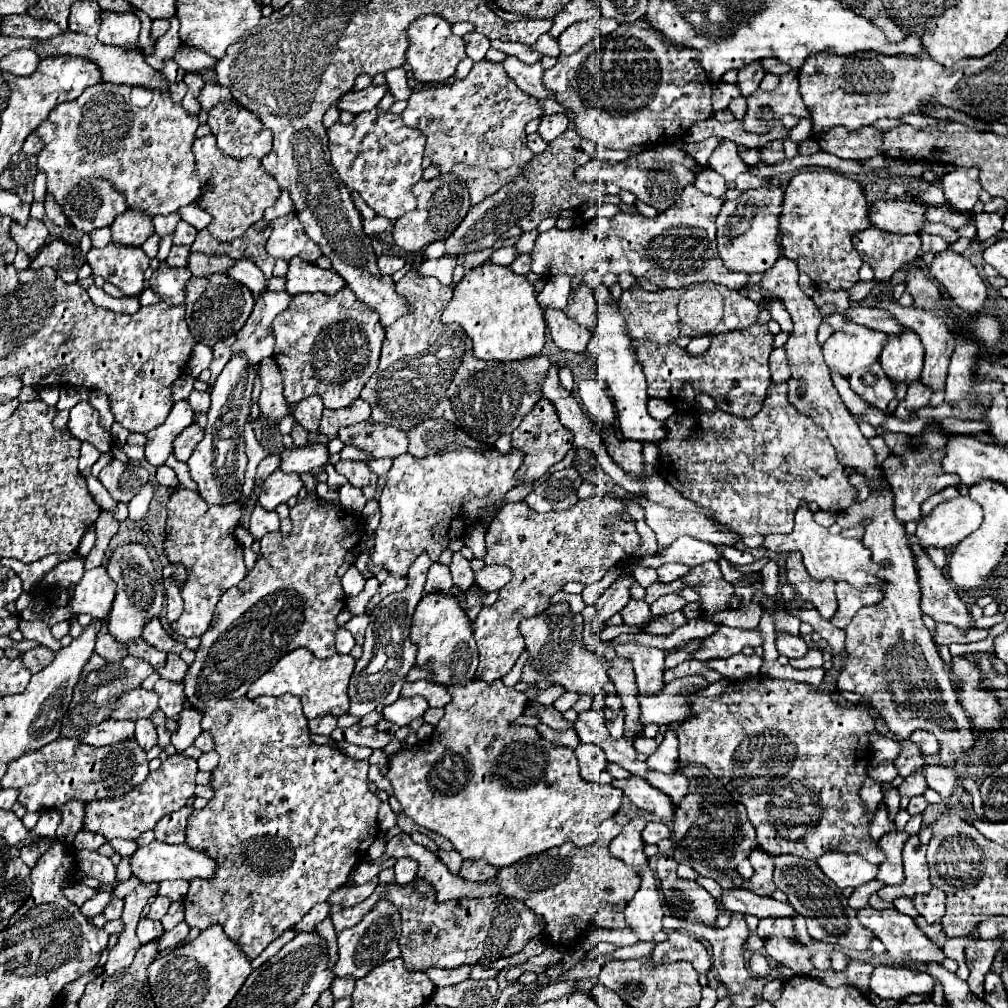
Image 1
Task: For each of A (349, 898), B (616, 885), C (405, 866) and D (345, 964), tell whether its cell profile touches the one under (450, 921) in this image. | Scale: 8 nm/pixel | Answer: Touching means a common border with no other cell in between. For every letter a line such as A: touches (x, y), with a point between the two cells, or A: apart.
A: touches (363, 900)
B: touches (484, 897)
C: touches (406, 883)
D: touches (373, 907)

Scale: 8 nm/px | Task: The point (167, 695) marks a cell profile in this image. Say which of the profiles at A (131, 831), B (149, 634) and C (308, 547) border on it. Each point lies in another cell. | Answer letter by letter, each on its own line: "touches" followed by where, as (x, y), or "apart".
A: apart
B: apart
C: touches (183, 693)

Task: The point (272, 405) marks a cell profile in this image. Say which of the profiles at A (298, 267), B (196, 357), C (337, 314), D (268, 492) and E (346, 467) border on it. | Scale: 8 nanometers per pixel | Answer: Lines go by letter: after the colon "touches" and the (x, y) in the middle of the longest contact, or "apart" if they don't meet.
A: apart
B: apart
C: touches (281, 380)
D: apart
E: apart

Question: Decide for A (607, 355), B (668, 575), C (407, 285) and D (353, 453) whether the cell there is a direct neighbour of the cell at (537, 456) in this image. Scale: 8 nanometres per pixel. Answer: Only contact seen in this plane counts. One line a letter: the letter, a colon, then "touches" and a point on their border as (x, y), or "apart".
A: apart
B: apart
C: touches (525, 415)
D: apart

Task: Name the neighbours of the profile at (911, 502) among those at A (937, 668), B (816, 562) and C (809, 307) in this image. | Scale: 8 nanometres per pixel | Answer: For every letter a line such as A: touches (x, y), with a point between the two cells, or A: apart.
A: touches (893, 507)
B: apart
C: touches (883, 476)

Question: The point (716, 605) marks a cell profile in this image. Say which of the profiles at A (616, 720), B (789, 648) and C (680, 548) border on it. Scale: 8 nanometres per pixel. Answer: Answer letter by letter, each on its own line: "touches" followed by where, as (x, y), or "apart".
A: apart
B: apart
C: touches (704, 563)

